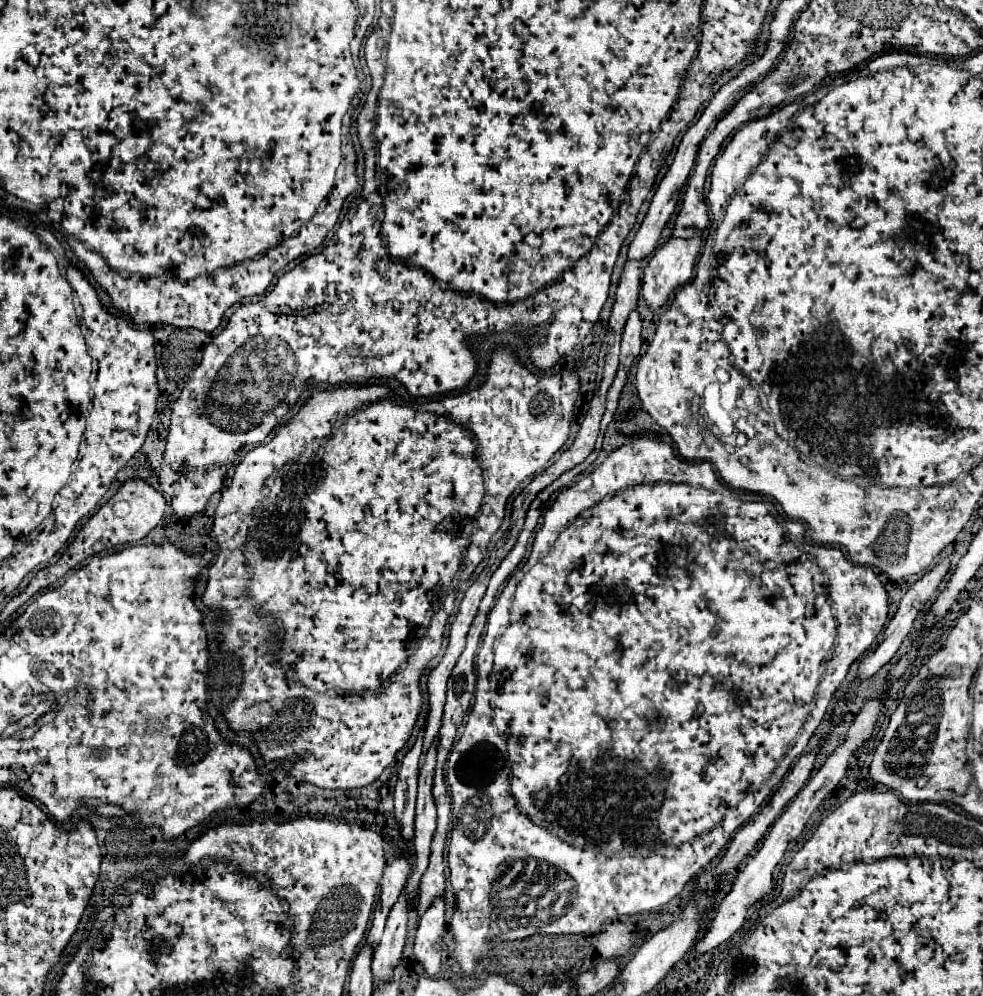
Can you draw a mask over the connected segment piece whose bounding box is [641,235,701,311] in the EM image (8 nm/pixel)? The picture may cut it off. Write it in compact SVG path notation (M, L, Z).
M671 237L649 261L647 269L645 269L645 277L643 277L643 287L641 287L641 295L643 301L647 303L647 307L651 311L659 311L661 307L665 307L671 297L675 295L675 291L679 287L683 287L685 283L689 283L691 273L693 273L693 265L697 259L697 253L701 249L701 237L693 237L693 239L675 239Z

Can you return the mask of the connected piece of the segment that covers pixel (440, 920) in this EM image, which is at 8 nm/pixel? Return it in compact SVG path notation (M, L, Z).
M435 899L433 907L421 917L415 937L413 959L429 977L435 977L441 969L441 941L445 935L445 903Z

